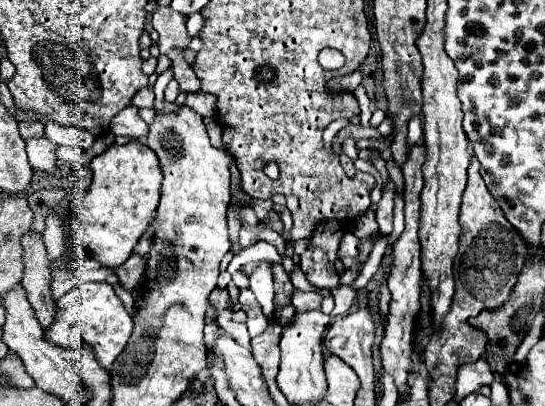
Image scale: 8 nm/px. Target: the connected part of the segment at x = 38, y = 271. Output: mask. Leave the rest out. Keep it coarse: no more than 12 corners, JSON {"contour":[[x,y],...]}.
{"contour":[[27,232],[21,286],[41,328],[55,322],[41,236]]}

